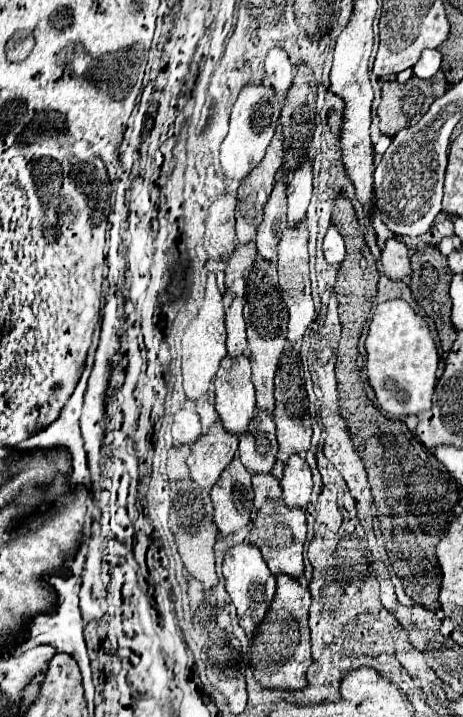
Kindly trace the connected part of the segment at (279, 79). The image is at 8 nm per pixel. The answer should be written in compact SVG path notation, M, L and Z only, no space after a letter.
M273 48L267 54L265 60L265 72L267 72L267 80L273 88L277 88L277 94L285 96L291 82L293 82L293 66L289 62L289 56L283 48Z

